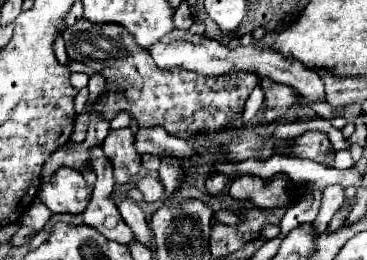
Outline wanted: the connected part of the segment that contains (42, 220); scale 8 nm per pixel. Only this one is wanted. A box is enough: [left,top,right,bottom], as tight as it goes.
[20,198,52,230]

